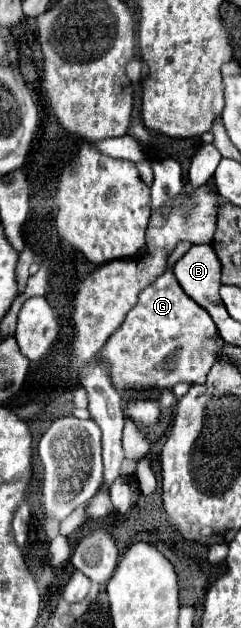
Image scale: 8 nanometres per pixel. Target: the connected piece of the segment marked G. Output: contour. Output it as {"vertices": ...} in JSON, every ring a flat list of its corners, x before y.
{"vertices":[[168,267,152,285,140,291,138,305,130,309,122,327,106,341,100,355,112,367,112,381,118,393,128,389,172,389,176,383,204,383,224,341,214,321,196,305,176,281]]}

